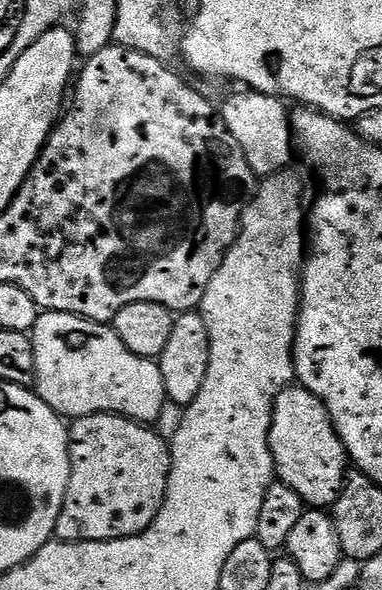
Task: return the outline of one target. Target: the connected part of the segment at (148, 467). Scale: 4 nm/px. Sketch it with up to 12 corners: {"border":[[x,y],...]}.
{"border":[[120,413],[68,426],[58,541],[137,537],[170,442]]}

